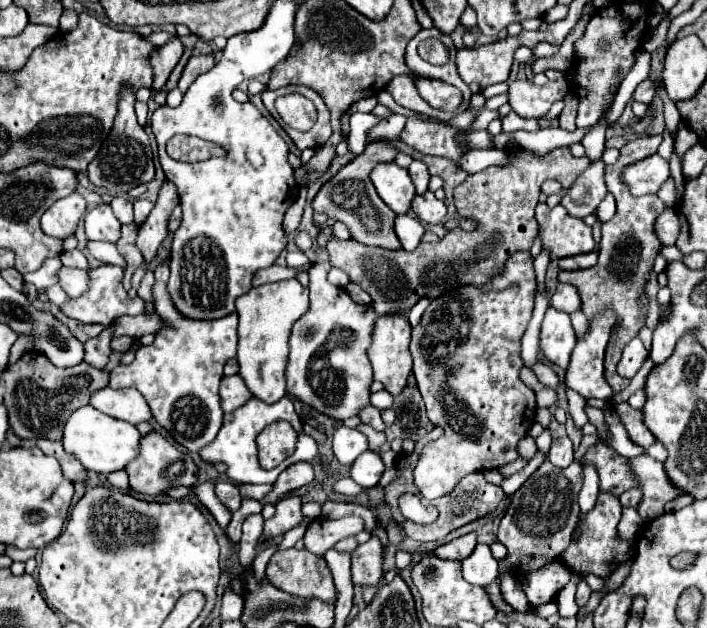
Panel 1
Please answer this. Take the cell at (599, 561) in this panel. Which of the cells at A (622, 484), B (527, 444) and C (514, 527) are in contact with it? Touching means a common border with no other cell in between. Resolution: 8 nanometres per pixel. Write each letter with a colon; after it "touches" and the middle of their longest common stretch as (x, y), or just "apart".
A: touches (610, 493)
B: apart
C: touches (564, 549)

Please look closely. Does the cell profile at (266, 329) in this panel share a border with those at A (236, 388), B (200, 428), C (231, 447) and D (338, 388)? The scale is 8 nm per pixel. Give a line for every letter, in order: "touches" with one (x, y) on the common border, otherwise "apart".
A: touches (245, 384)
B: touches (237, 332)
C: touches (266, 401)
D: touches (289, 338)

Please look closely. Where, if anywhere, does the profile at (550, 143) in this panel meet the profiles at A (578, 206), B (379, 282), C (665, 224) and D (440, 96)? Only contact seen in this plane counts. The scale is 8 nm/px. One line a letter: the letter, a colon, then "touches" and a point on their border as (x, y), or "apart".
A: apart
B: touches (544, 153)
C: apart
D: apart

